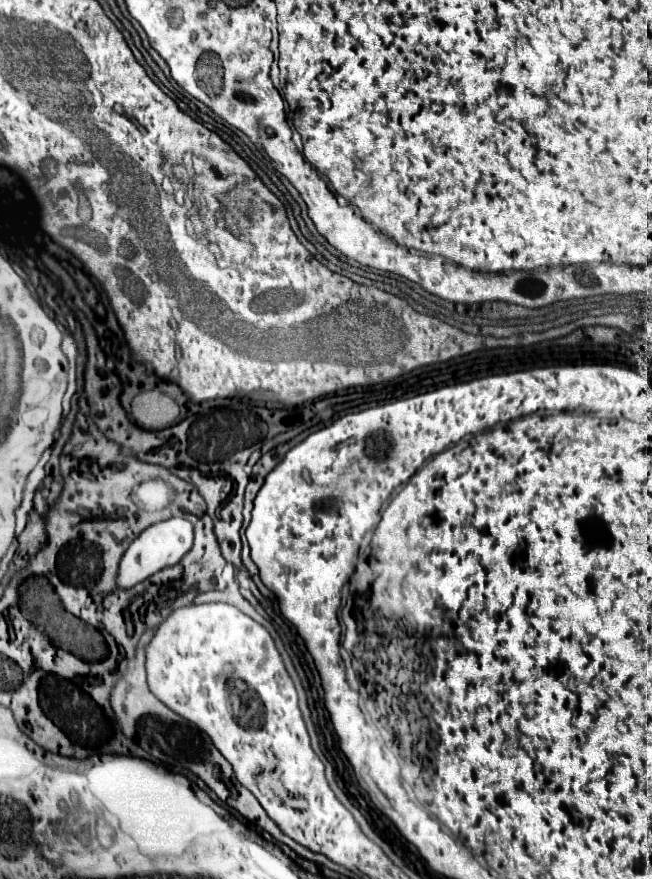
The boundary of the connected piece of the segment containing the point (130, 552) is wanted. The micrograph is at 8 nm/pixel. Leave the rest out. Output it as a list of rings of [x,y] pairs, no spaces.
[[[170,518],[164,522],[158,522],[150,528],[146,528],[126,550],[122,562],[120,562],[120,572],[118,572],[118,586],[120,588],[132,588],[138,582],[150,578],[152,574],[176,566],[192,548],[194,544],[194,526],[192,522],[184,518]]]

